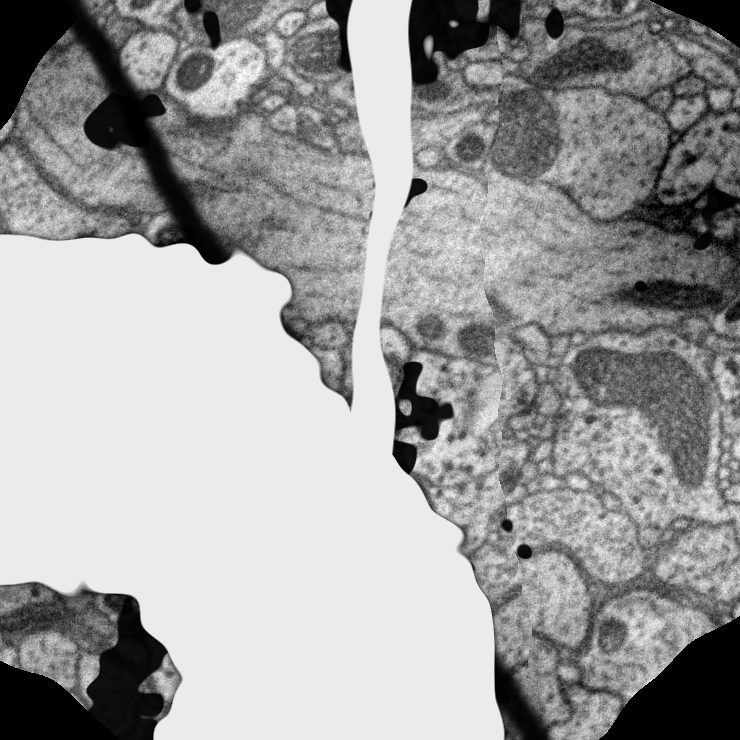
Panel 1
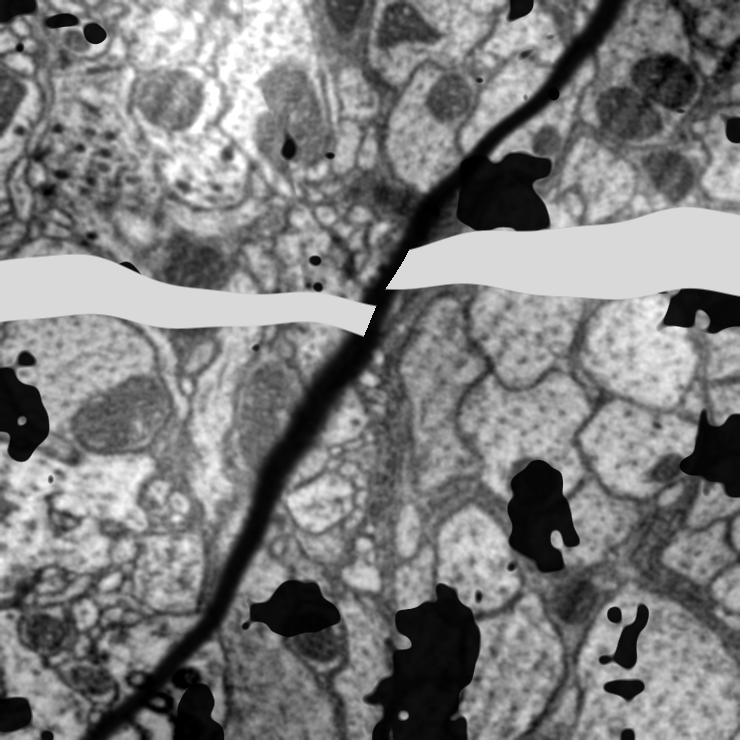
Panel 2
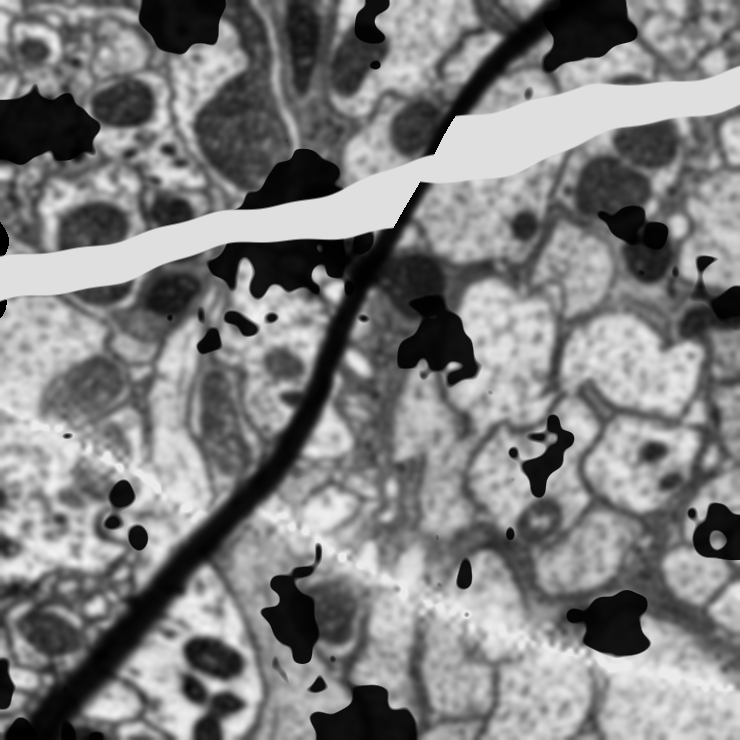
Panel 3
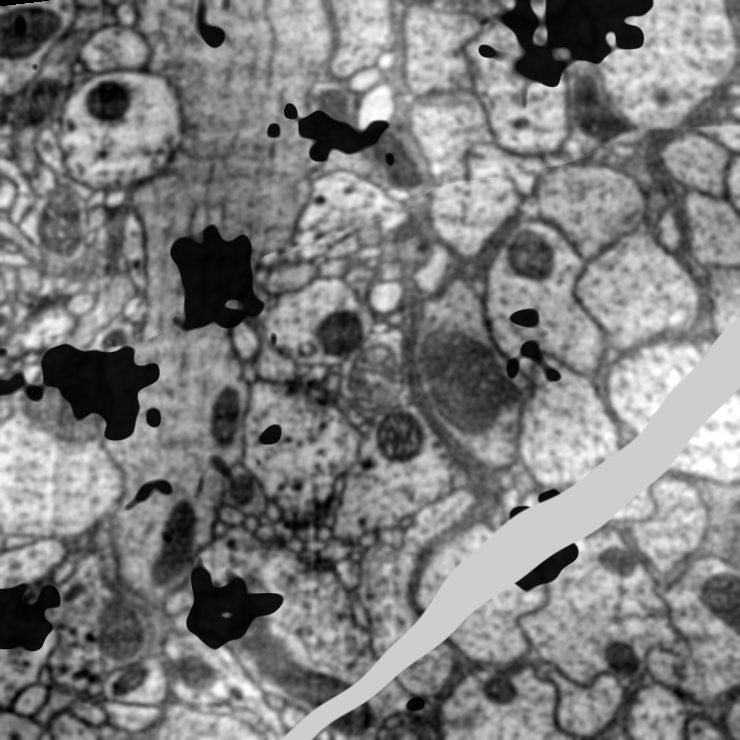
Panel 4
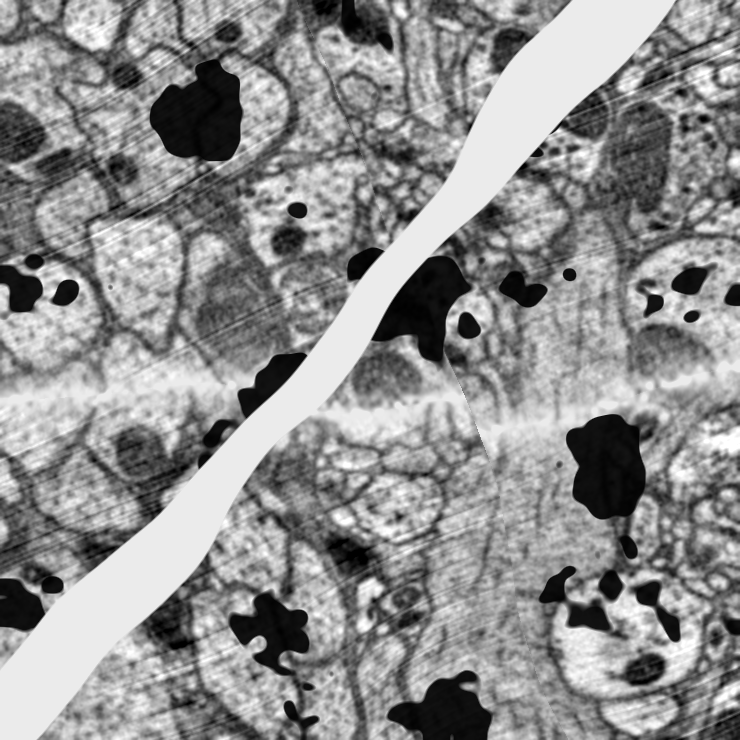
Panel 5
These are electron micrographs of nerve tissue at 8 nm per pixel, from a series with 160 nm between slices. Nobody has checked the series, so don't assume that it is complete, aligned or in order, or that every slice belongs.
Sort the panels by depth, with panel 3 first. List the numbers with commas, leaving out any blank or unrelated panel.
3, 2, 5, 4, 1

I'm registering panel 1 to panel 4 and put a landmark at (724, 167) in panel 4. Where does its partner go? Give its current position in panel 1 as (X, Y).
(37, 666)

